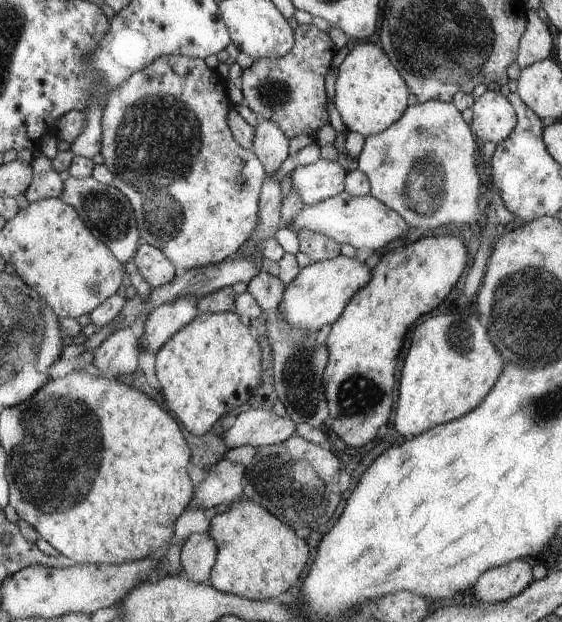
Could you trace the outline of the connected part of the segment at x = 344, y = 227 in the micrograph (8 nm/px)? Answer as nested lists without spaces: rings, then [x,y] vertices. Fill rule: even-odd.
[[[344,190],[336,194],[334,198],[322,200],[312,206],[310,204],[303,206],[288,228],[296,233],[300,230],[314,230],[314,232],[326,234],[328,238],[340,244],[350,244],[356,250],[360,248],[380,250],[382,246],[390,244],[398,236],[404,236],[404,234],[407,236],[410,226],[409,223],[404,222],[404,219],[397,211],[392,210],[372,195],[355,197]]]

